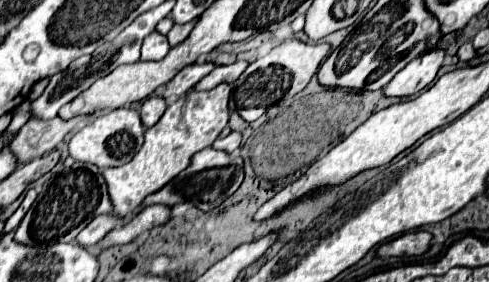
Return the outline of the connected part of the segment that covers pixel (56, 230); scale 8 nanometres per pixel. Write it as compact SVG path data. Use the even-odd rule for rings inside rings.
M77 162L41 186L37 200L15 230L15 240L19 244L39 248L47 248L57 242L73 242L95 216L107 212L113 212L113 204L101 170L95 164Z

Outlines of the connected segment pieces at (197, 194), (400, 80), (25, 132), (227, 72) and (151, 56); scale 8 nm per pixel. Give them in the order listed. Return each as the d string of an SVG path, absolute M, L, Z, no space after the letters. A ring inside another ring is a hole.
M205 148L193 154L191 164L179 176L175 176L169 184L165 184L165 188L147 196L139 208L153 206L153 204L163 204L171 208L181 202L193 202L199 210L207 212L207 210L217 208L225 198L229 198L241 186L241 182L243 182L243 160L239 156L231 158L227 152Z
M441 48L417 56L401 72L395 74L395 78L385 86L385 94L403 98L421 92L425 86L429 86L435 80L439 68L443 66L445 56L447 52Z
M101 110L93 112L93 114L83 114L83 116L75 116L71 120L61 120L59 116L47 122L41 120L29 120L19 134L15 136L15 140L9 144L9 150L15 154L17 164L23 166L39 156L43 156L45 152L51 152L69 132L73 132L75 128L83 128L85 124L91 122L93 116L99 116Z
M233 62L229 66L217 66L203 80L199 80L193 90L211 90L221 82L235 82L241 76L241 72L245 70L245 66L249 66L249 62Z
M153 32L149 38L145 38L143 48L141 48L141 60L161 60L163 56L167 56L167 52L171 50L167 36L161 32Z

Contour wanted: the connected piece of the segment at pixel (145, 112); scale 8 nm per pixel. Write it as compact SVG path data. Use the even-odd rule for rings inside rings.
M149 96L149 98L143 102L141 110L139 110L141 120L143 120L143 126L147 126L147 128L153 126L153 124L163 116L165 108L167 108L167 104L165 104L165 100L163 100L161 96Z

